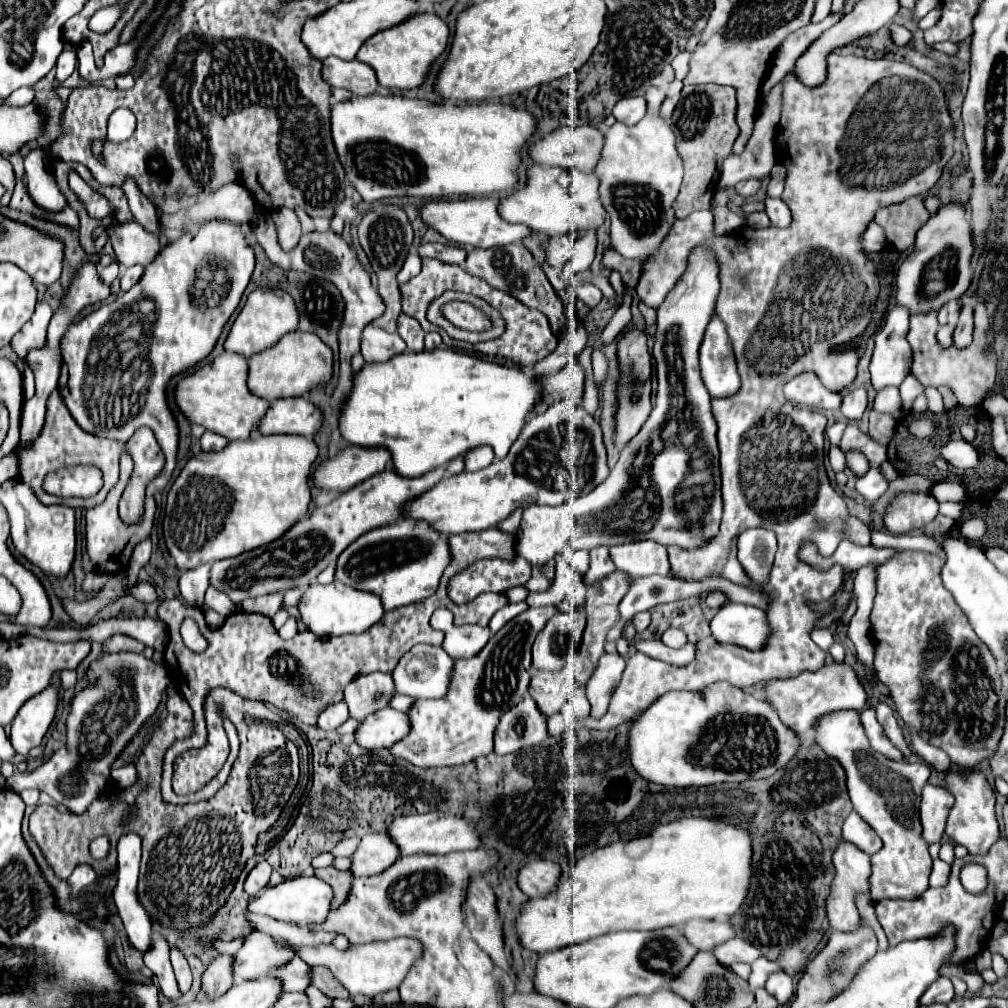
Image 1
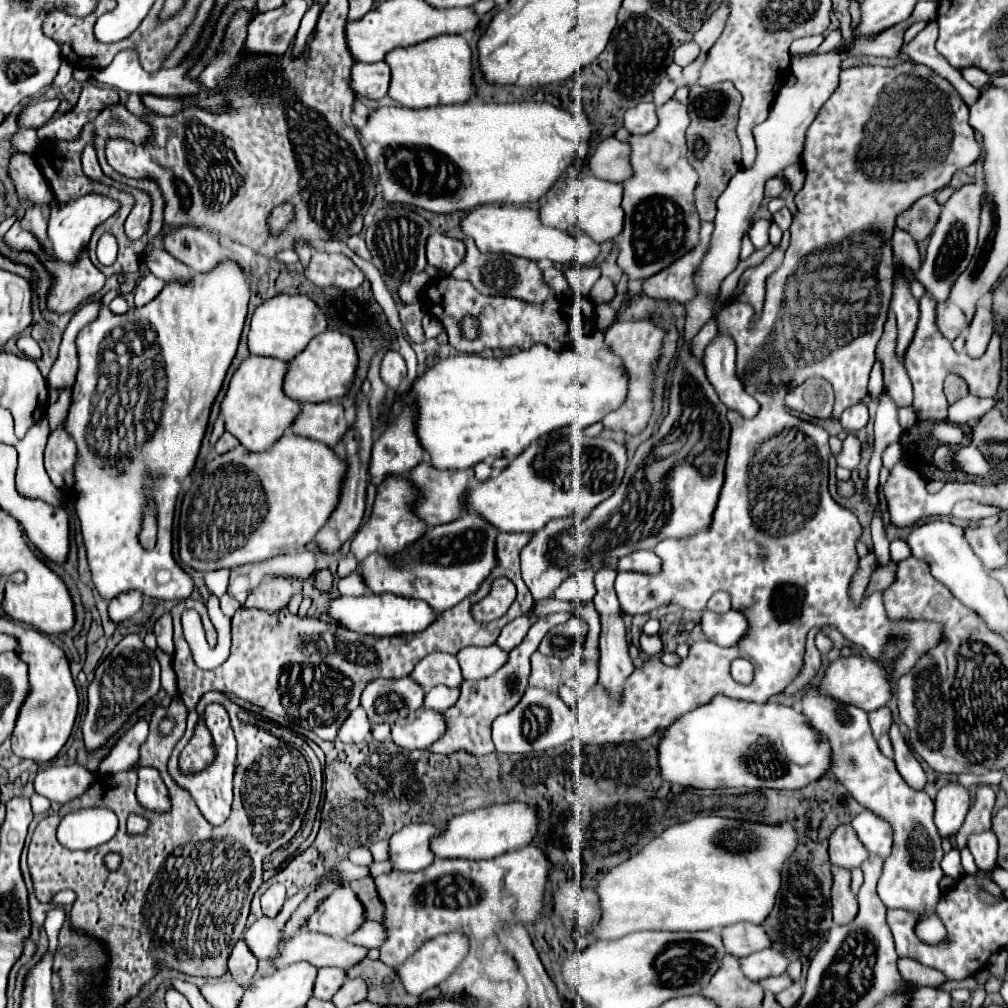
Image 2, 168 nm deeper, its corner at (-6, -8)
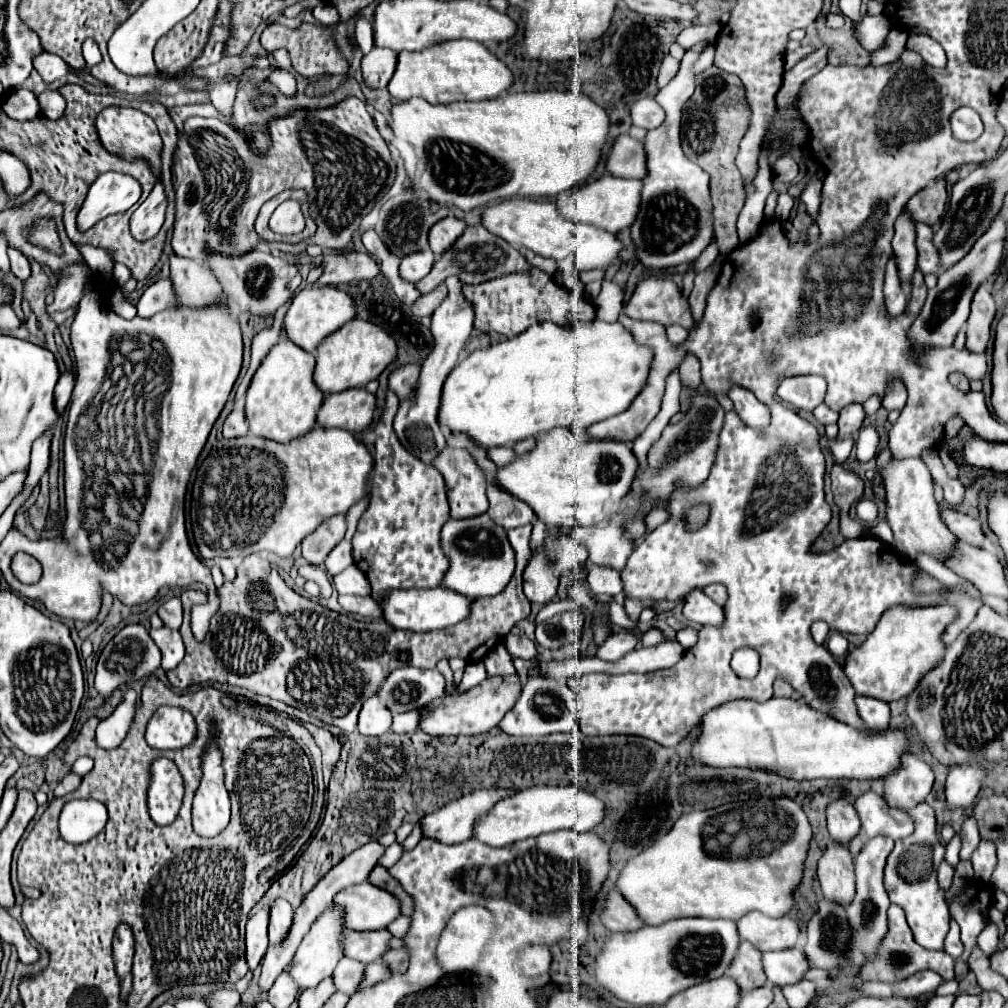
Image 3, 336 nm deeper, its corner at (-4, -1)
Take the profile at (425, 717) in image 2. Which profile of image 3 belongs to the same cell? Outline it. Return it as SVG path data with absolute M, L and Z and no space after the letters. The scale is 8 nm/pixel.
M489 677L477 687L469 689L459 697L443 697L435 707L427 707L419 719L419 729L431 737L435 735L479 735L491 731L509 707L513 707L521 691L521 677Z

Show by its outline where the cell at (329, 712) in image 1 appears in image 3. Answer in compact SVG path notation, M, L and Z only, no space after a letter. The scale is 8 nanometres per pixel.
M377 697L367 699L359 713L357 731L361 735L375 737L375 735L383 735L385 731L389 731L389 727L391 727L391 711Z

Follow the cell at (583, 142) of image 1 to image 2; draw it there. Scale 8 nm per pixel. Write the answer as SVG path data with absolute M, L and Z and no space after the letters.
M615 136L603 138L589 158L589 170L601 180L625 182L631 176L629 154L631 148L627 142L621 142Z

